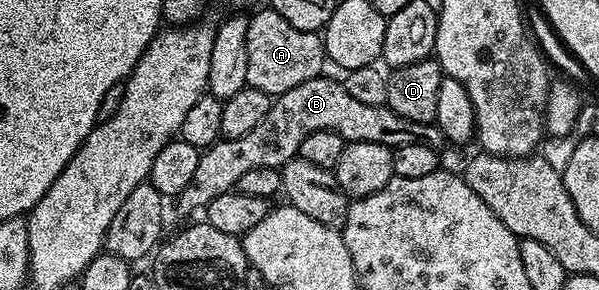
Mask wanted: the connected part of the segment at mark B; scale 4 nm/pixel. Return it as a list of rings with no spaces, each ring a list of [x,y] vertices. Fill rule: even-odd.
[[[328,76],[303,80],[303,84],[295,84],[287,92],[276,95],[272,99],[267,116],[247,132],[247,136],[238,138],[221,138],[208,148],[201,150],[201,159],[191,176],[187,188],[177,195],[175,205],[183,213],[192,210],[204,211],[215,196],[223,196],[223,192],[236,187],[239,176],[244,176],[251,168],[278,168],[286,166],[292,158],[299,155],[299,144],[311,136],[311,132],[335,132],[346,142],[366,142],[367,144],[383,144],[390,148],[406,146],[422,142],[435,151],[446,145],[441,129],[428,122],[412,122],[395,113],[390,106],[363,104],[354,100],[347,92],[344,81]]]

